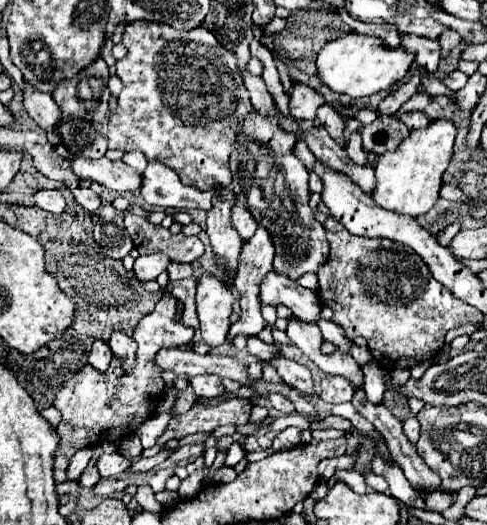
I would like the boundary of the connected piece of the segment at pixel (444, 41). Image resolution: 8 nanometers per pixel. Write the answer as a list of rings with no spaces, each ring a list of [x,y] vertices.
[[[446,31],[446,33],[442,33],[442,35],[438,37],[438,41],[440,41],[444,53],[448,53],[448,49],[456,47],[456,45],[462,41],[462,37],[458,37],[454,31]]]

